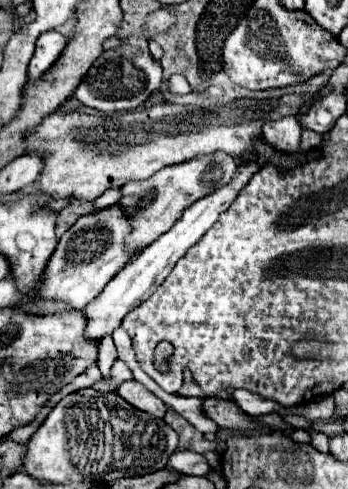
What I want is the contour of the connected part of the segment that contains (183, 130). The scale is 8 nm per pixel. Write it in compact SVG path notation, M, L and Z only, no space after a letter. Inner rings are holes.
M318 94L314 96L284 96L284 98L268 98L268 100L254 100L254 98L238 98L238 100L230 100L230 102L222 102L222 104L212 104L208 108L198 108L198 106L176 106L176 104L154 104L150 108L144 108L144 110L128 110L128 112L114 112L114 114L82 114L82 112L54 112L50 114L48 118L42 120L42 124L38 126L38 130L32 130L28 136L26 136L26 150L38 150L38 146L46 146L46 166L42 170L42 174L38 176L38 188L40 192L46 192L48 196L52 196L54 200L58 198L84 198L84 200L96 200L100 194L104 194L108 188L112 186L124 186L126 182L130 180L146 180L150 178L154 172L158 172L160 168L164 166L174 166L174 164L182 164L182 162L188 162L192 158L200 158L200 156L212 156L214 152L226 152L228 156L232 158L238 158L238 160L244 160L252 154L254 150L254 144L260 140L260 128L264 122L274 122L274 120L280 120L284 116L298 116L298 108L302 104L310 104L312 98L318 98Z

